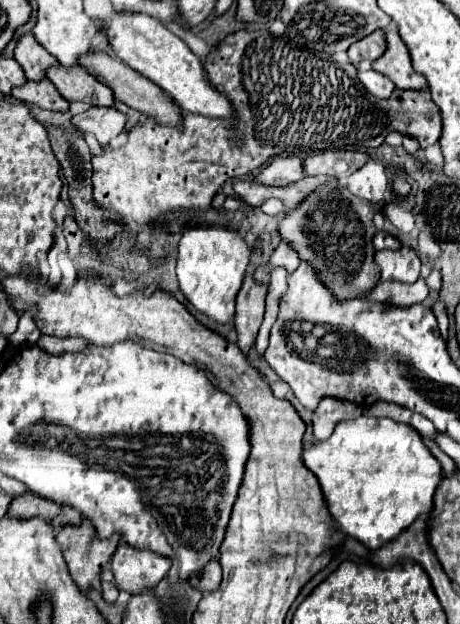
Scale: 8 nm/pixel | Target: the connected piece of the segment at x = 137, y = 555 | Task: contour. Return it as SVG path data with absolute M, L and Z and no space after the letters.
M119 543L113 553L111 569L119 589L127 593L141 593L155 587L169 571L171 561L153 551L139 551L127 543Z

